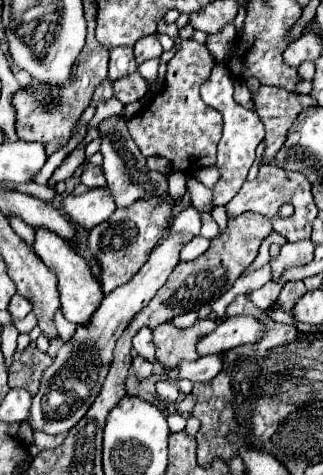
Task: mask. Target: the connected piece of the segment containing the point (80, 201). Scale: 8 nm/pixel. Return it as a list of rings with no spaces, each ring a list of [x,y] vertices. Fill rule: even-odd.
[[[97,187],[83,195],[69,195],[63,205],[69,217],[85,229],[107,221],[109,215],[117,209],[107,187]]]

